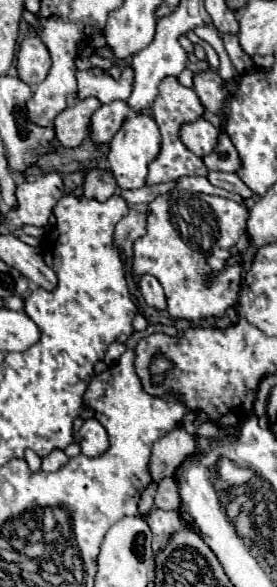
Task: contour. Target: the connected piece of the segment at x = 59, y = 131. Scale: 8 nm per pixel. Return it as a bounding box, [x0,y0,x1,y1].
[53,97,101,147]

